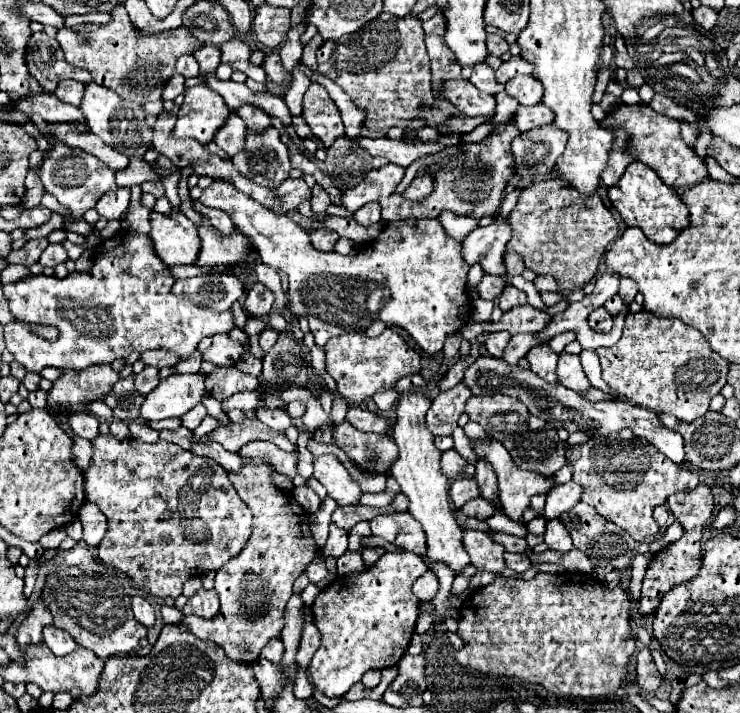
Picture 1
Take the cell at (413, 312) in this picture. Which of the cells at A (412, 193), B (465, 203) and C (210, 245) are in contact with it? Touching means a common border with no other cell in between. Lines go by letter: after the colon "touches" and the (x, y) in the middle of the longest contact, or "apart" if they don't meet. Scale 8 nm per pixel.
A: apart
B: touches (409, 217)
C: touches (245, 235)

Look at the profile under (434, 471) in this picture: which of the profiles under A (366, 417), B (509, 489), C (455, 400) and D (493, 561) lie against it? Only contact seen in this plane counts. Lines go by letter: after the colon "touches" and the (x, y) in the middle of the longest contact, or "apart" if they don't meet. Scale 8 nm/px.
A: touches (391, 425)
B: apart
C: touches (426, 421)
D: touches (463, 544)

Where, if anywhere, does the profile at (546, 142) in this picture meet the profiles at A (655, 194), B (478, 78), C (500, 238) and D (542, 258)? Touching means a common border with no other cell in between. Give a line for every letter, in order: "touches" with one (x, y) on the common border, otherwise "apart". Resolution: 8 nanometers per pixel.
A: apart
B: apart
C: apart
D: touches (543, 177)

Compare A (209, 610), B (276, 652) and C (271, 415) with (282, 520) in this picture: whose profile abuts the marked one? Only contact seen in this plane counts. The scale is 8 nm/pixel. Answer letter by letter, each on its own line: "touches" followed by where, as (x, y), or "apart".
A: touches (214, 616)
B: touches (267, 643)
C: apart

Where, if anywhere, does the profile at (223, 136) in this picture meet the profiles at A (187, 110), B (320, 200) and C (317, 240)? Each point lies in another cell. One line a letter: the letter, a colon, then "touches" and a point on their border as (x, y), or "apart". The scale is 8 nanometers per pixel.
A: touches (222, 126)
B: apart
C: apart

